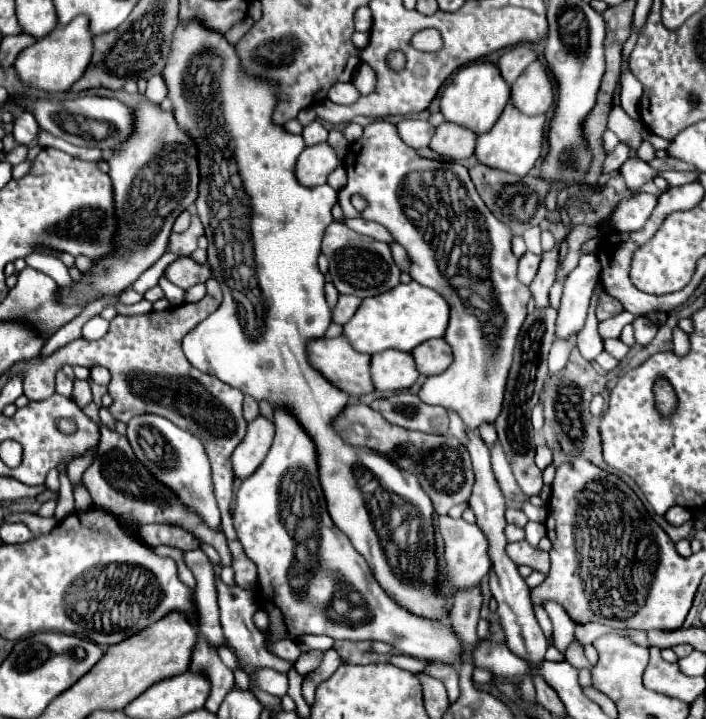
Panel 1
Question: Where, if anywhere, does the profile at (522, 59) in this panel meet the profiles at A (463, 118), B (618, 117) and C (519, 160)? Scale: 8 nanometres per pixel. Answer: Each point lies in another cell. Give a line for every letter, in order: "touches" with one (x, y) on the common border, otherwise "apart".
A: touches (501, 75)
B: apart
C: apart

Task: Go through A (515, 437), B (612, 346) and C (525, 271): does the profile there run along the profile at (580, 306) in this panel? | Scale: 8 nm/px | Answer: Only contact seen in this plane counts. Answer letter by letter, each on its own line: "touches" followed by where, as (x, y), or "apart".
A: touches (554, 323)
B: apart
C: apart

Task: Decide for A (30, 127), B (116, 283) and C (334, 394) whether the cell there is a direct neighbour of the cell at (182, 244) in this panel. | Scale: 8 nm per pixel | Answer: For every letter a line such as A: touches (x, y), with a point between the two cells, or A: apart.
A: apart
B: touches (168, 240)
C: touches (199, 218)

